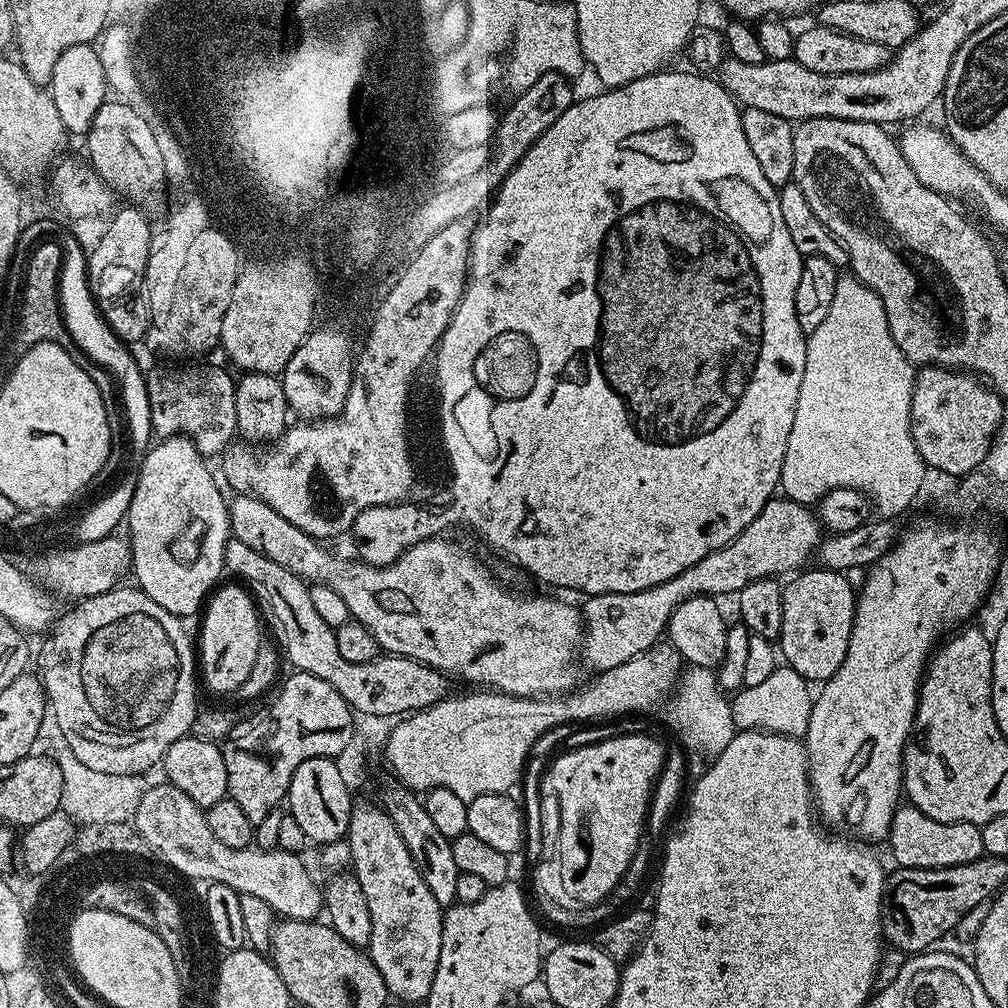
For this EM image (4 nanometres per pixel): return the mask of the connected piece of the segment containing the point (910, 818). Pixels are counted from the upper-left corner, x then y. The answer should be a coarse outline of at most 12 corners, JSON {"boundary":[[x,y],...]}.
{"boundary":[[897,807],[887,847],[902,868],[962,866],[985,855],[979,824]]}

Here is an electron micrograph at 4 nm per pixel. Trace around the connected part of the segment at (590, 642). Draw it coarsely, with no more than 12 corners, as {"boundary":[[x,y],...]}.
{"boundary":[[773,498],[726,546],[658,586],[589,596],[599,674],[657,647],[682,602],[735,597],[816,555],[809,505]]}

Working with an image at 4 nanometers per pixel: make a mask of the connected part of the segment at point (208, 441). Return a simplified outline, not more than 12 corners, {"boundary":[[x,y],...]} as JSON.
{"boundary":[[224,368],[147,373],[152,431],[219,457],[236,431]]}

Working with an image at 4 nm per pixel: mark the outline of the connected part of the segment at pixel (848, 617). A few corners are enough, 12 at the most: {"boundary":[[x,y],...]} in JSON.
{"boundary":[[819,566],[784,588],[778,652],[823,682],[846,658],[857,593]]}

